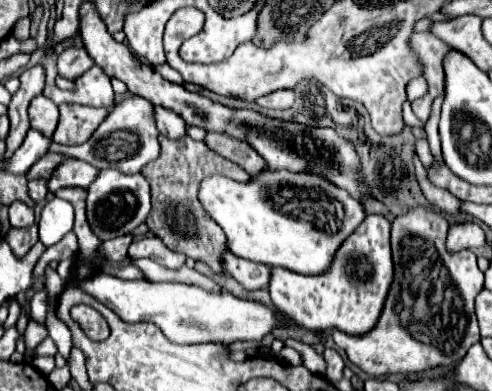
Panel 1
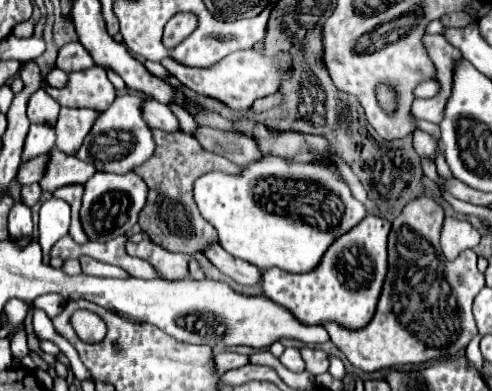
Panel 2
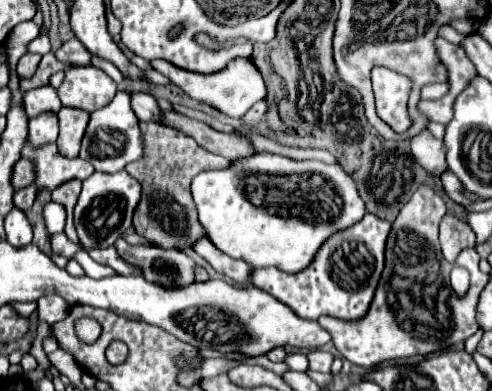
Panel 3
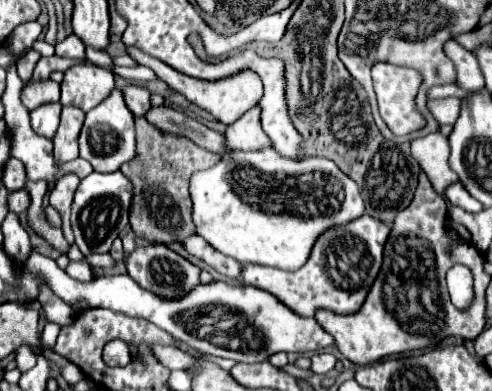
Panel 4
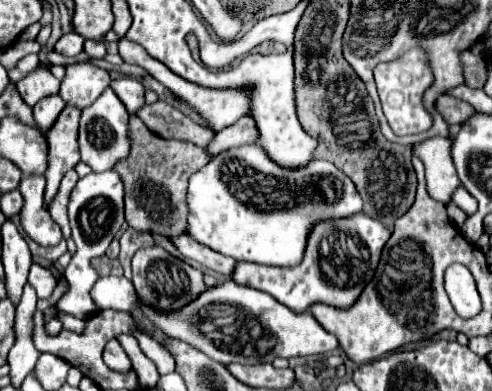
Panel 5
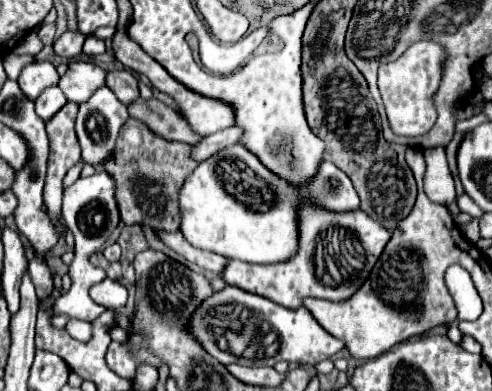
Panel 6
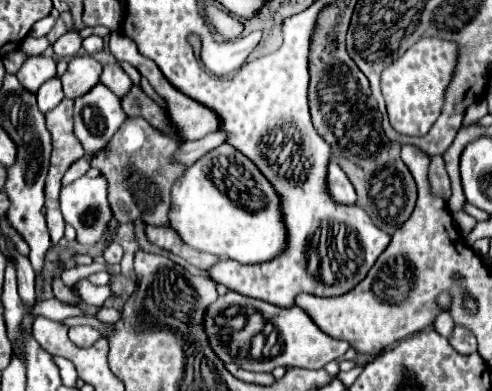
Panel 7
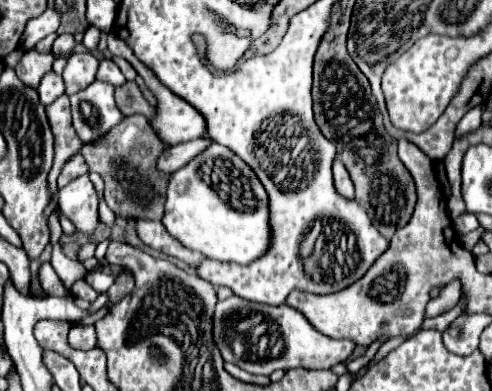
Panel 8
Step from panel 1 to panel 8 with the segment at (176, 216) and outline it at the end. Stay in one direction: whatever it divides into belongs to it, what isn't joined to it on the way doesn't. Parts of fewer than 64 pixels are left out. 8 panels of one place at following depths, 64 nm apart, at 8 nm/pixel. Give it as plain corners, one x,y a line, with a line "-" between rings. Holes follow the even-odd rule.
126,116
104,140
96,140
96,144
84,144
80,154
84,156
90,172
98,172
104,180
104,198
110,210
124,218
146,218
160,220
164,214
166,186
168,176
160,174
156,168
156,158
166,146
160,142
150,122
140,116

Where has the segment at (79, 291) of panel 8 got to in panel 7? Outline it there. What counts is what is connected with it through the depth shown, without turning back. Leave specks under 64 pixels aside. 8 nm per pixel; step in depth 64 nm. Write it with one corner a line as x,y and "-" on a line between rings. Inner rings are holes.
79,281
74,285
79,291
80,297
90,305
102,306
104,300
112,294
110,292
110,286
95,286
91,285
89,282
84,281
86,285
82,285
82,292
79,288

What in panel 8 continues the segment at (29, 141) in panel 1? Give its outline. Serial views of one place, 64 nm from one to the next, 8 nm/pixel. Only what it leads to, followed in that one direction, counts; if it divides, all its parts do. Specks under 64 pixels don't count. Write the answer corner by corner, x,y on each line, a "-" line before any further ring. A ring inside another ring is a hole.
48,72
48,76
44,76
44,80
40,80
38,94
40,94
42,104
46,104
46,106
52,104
58,96
64,94
64,82
62,82
62,76
56,74
56,72

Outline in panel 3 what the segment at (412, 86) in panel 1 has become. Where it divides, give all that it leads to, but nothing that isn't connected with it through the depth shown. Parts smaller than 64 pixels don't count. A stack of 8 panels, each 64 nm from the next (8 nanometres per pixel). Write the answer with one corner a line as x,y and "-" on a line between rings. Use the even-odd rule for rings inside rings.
428,84
422,88
422,98
424,100
436,100
436,98
442,98
444,94
448,92
448,84

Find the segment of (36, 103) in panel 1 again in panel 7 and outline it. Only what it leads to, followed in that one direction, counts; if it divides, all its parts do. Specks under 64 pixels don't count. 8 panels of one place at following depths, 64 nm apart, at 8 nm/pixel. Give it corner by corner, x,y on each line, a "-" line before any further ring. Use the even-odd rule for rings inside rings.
42,54
40,56
28,56
16,76
26,90
36,92
46,80
56,76
56,62
48,56
42,56

